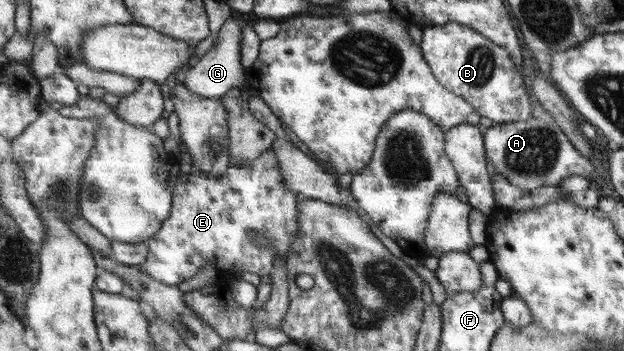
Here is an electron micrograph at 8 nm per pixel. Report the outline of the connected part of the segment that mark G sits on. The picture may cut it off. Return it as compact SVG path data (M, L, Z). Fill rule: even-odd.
M234 17L228 18L217 32L214 45L203 55L203 58L199 58L199 62L195 62L193 68L186 72L187 78L183 81L183 85L191 93L207 99L221 99L233 88L246 88L245 68L239 58L240 44L241 25L235 21Z

